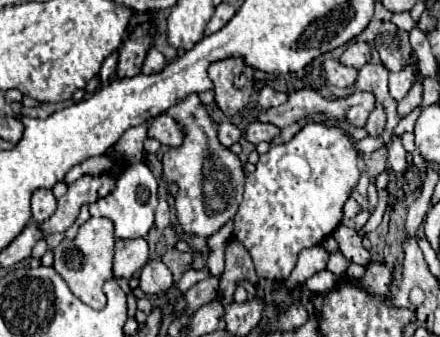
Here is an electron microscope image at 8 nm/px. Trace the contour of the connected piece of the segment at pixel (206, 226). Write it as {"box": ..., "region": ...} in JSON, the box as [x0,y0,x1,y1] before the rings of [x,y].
{"box":[164,93,244,237],"region":[[[190,93],[184,101],[176,103],[168,113],[184,125],[186,137],[182,147],[170,149],[164,159],[166,181],[178,183],[176,195],[176,215],[184,233],[210,237],[216,233],[230,217],[236,215],[244,193],[244,169],[238,155],[222,147],[216,139],[216,127],[200,103],[196,93]]]}

